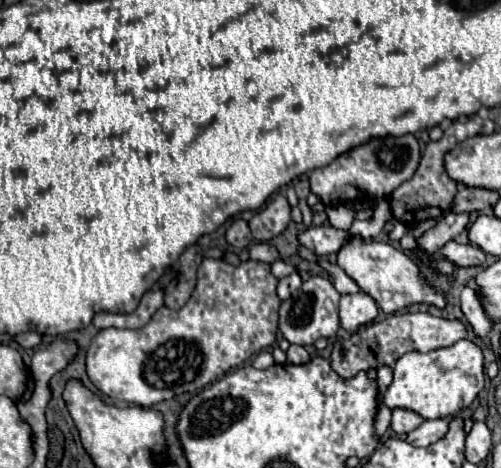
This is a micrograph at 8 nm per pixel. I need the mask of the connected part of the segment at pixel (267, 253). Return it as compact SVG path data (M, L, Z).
M253 244L253 246L249 248L249 258L271 264L271 262L275 262L275 260L279 258L279 254L277 254L277 250L275 250L273 246L269 246L269 244Z

